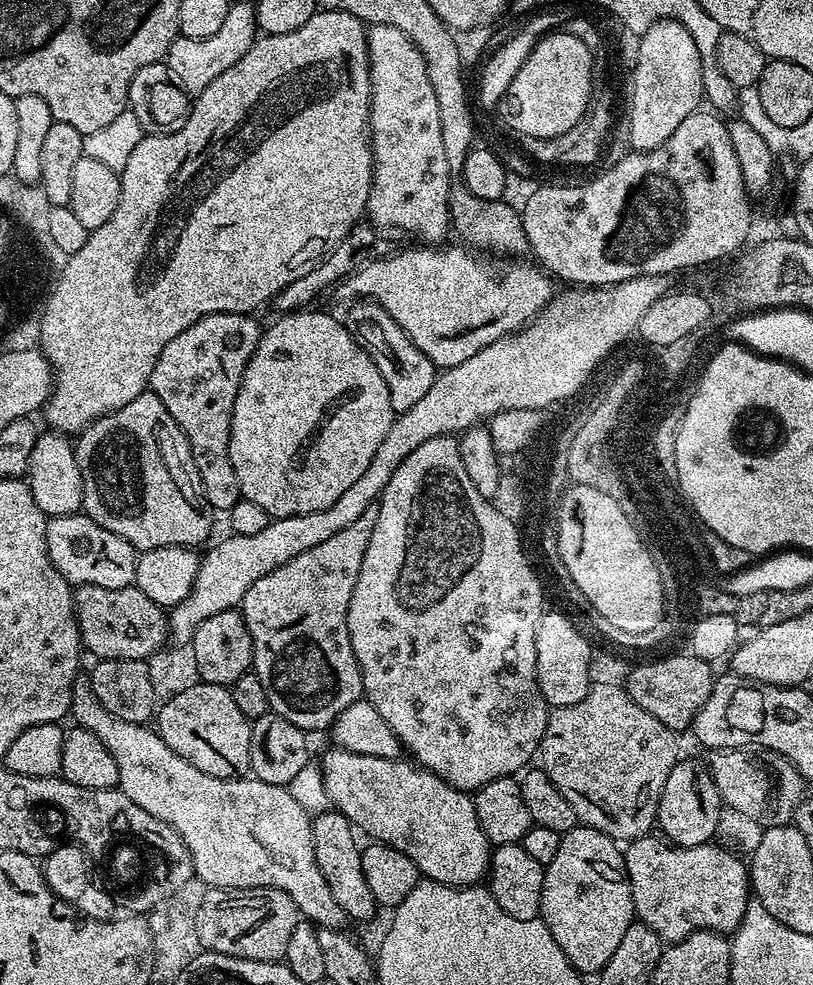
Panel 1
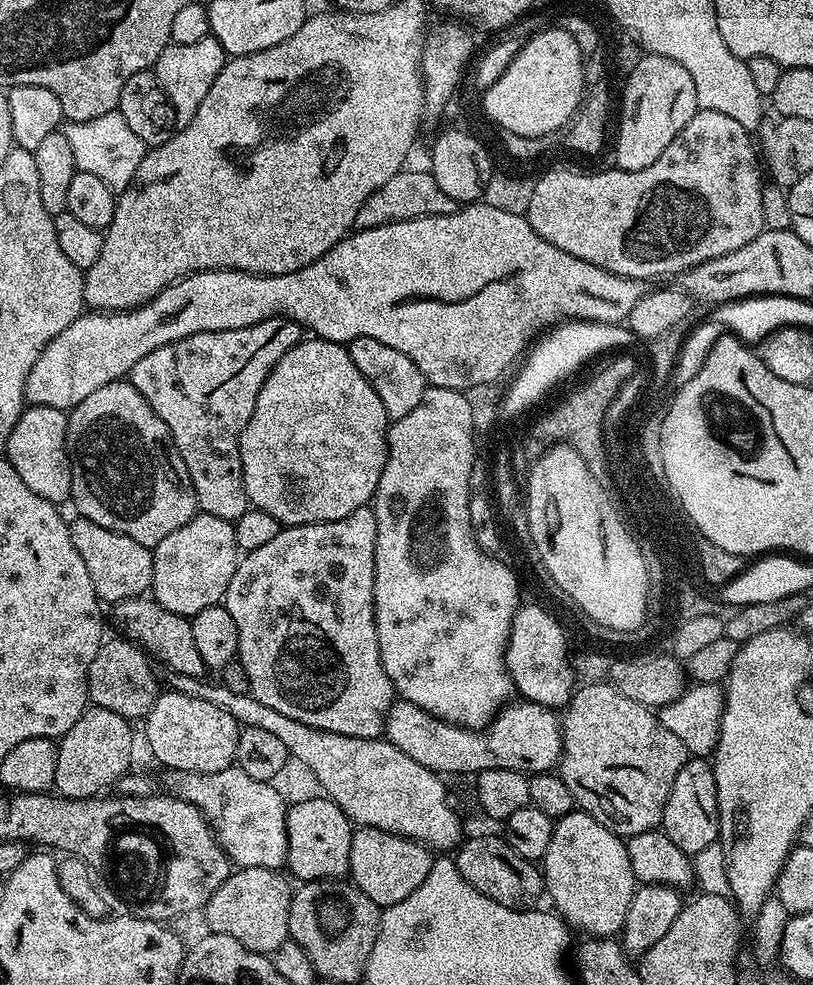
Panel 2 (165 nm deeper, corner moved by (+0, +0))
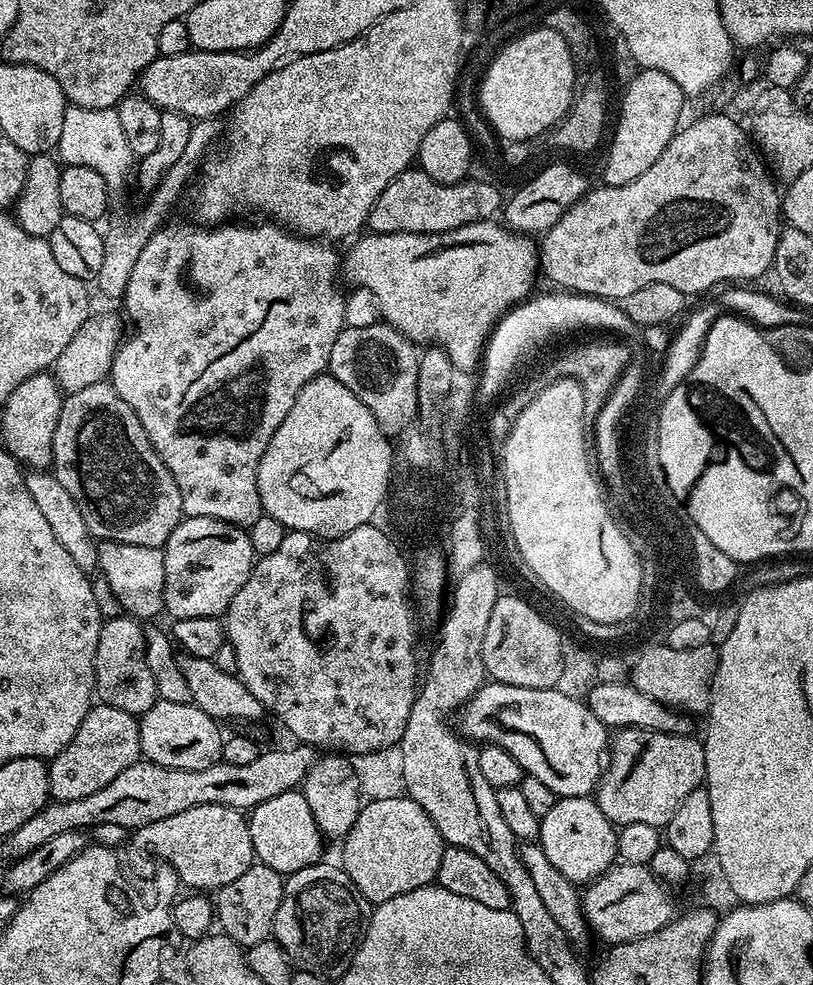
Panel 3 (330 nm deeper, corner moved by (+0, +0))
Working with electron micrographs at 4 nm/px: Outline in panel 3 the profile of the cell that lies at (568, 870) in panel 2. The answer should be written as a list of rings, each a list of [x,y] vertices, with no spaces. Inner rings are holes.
[[[566,796],[557,799],[550,814],[540,817],[538,842],[546,850],[546,858],[561,874],[577,886],[597,880],[613,864],[617,863],[617,829],[608,821],[606,814],[587,796]]]

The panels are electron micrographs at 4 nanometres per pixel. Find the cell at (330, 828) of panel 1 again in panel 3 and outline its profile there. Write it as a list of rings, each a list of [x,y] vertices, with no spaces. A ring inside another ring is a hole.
[[[300,790],[283,792],[257,808],[247,817],[250,842],[256,851],[255,859],[275,872],[291,874],[311,864],[321,863],[326,837],[314,820],[313,811]]]

